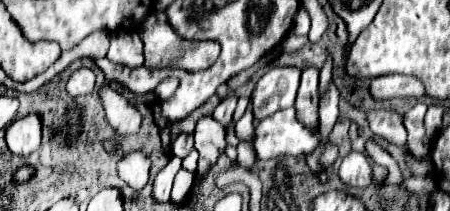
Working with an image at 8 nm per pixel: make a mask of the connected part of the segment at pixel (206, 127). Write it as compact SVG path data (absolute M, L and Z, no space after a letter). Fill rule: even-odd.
M204 117L196 123L196 131L194 131L194 141L196 141L196 151L200 153L198 159L198 175L206 173L218 159L218 155L224 151L226 147L226 131L224 127L210 117Z

